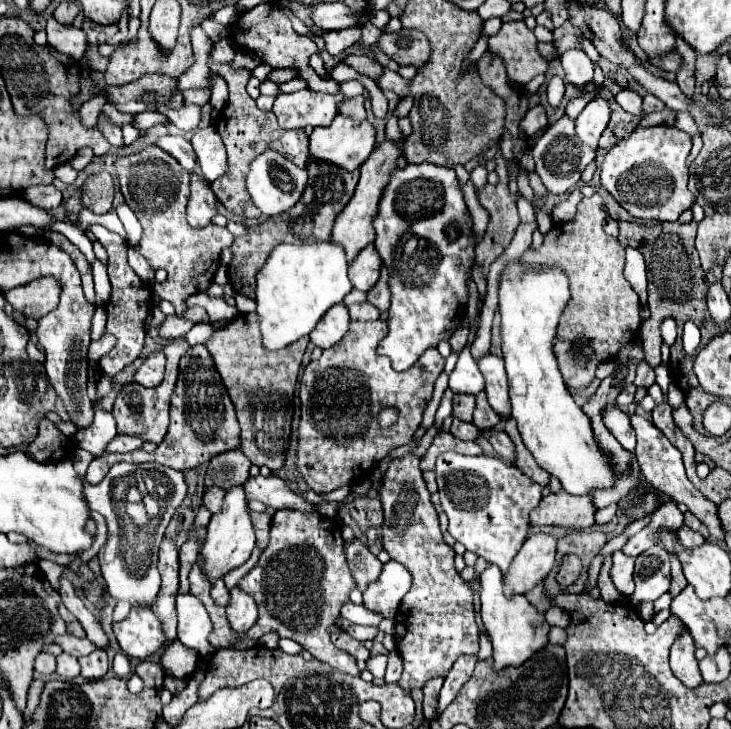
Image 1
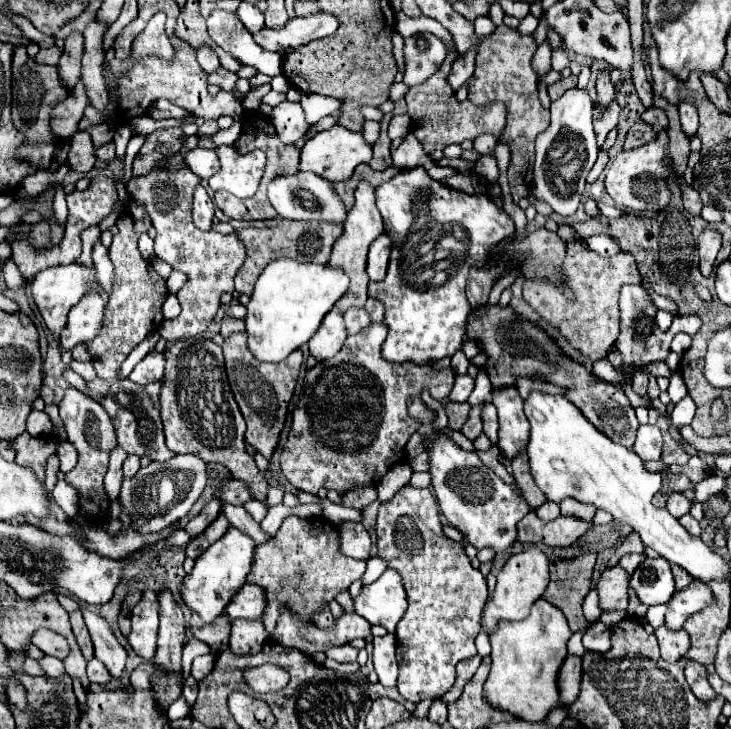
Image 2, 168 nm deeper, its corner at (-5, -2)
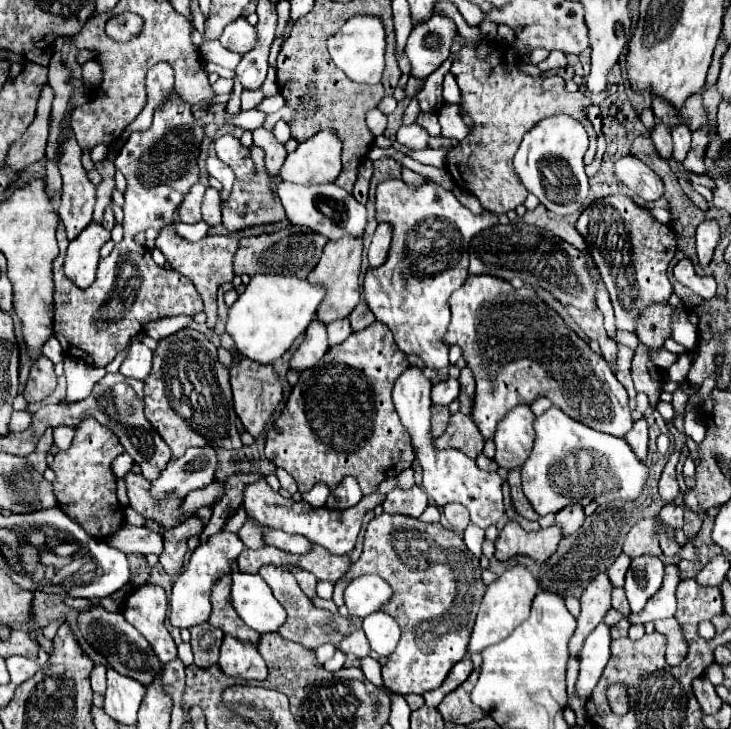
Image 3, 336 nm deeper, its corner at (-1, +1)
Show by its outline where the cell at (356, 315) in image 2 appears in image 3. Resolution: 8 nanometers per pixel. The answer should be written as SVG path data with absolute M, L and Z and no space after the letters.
M348 319L332 321L332 323L328 325L328 341L330 341L330 347L340 345L340 343L350 335L350 333L352 333L352 329L350 329Z

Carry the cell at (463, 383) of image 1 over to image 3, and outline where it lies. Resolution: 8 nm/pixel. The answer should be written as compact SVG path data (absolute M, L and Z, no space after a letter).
M456 379L440 381L432 387L432 403L434 405L450 405L460 393L460 383Z

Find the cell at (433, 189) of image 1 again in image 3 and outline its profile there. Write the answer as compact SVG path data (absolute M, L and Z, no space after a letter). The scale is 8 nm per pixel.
M390 179L378 185L376 189L376 219L392 223L394 227L394 239L388 261L378 267L370 269L364 279L364 295L370 311L374 317L384 323L398 345L402 353L414 353L418 355L426 367L430 369L442 369L448 367L448 345L442 341L446 327L450 323L450 307L448 299L450 295L466 281L468 277L468 243L470 239L488 229L490 225L498 223L498 217L490 211L484 211L482 215L474 215L470 209L466 209L454 193L442 189L436 183L428 183L420 189L410 189L400 179Z

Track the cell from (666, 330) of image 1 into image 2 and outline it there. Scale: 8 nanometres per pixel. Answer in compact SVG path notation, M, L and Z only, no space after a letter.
M684 332L676 334L674 340L672 340L672 352L676 352L676 354L684 354L688 348L690 348L690 336L684 334Z

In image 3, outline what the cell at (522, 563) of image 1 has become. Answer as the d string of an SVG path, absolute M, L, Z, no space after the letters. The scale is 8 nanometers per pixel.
M516 565L516 567L508 569L504 575L498 577L498 581L488 585L488 591L482 599L482 605L480 605L480 611L478 611L470 641L468 641L468 655L482 653L486 647L502 641L522 621L526 621L526 617L530 615L532 599L536 593L538 593L538 581L530 575L530 571L524 565Z

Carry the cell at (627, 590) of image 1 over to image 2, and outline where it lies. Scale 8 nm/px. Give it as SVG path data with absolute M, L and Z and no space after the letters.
M618 564L614 568L608 568L596 584L602 610L626 608L628 606L628 588L630 588L630 576L626 576L626 572L622 572L622 566Z

